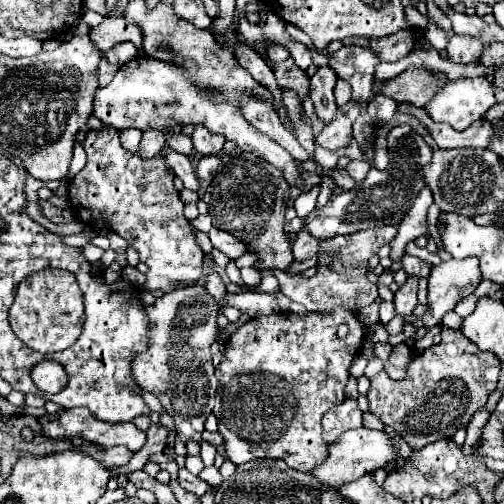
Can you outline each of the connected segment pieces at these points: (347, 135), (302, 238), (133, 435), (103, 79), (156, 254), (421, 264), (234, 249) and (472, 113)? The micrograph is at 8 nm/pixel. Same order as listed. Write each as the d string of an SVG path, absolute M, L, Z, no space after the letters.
M339 109L337 115L335 115L335 121L325 125L323 131L315 137L315 145L323 147L323 149L329 149L329 151L345 147L351 141L353 121L355 121L353 113L347 115L347 113L341 113L341 109Z
M301 229L299 237L297 237L297 243L293 245L295 261L303 261L303 259L309 259L309 257L315 257L317 251L319 251L319 243L321 243L319 237L313 237L307 229Z
M75 407L75 409L63 409L55 415L45 415L39 419L43 433L57 439L57 437L83 437L87 441L113 447L113 445L125 445L133 453L139 451L145 441L147 433L137 429L133 423L105 423L89 415L89 409Z
M107 59L101 61L101 67L97 71L97 75L99 75L99 87L109 85L113 81L113 77L115 77L117 71L119 71L119 65L111 65Z
M105 125L101 131L89 131L83 147L87 151L87 165L71 179L69 183L69 207L87 229L97 233L113 231L121 235L141 257L141 263L149 267L147 271L147 291L173 291L183 281L199 281L203 271L203 249L183 215L183 201L179 191L173 187L173 175L167 173L169 167L161 163L161 157L153 157L151 161L143 161L139 155L125 151L119 143L119 131L115 127Z
M405 253L403 255L403 269L407 271L407 275L417 275L419 273L419 277L427 277L431 273L433 265L423 261L423 259L419 259L419 257L413 257L413 255Z
M215 227L209 231L209 239L211 239L211 243L213 243L215 249L223 251L231 259L237 259L237 257L241 257L241 255L245 255L245 253L251 251L243 239L235 237L233 233L215 229Z
M479 77L449 81L425 109L433 121L449 123L453 129L465 131L465 127L481 119L495 103L491 81Z

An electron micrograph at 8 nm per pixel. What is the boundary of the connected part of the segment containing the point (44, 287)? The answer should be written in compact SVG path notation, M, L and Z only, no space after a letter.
M45 269L25 277L11 305L9 323L13 333L39 353L55 353L71 347L83 331L83 293L75 277L57 269Z

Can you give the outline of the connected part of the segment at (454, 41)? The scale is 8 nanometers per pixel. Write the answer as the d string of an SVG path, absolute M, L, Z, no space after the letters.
M453 35L447 43L447 57L451 57L453 63L471 63L479 61L483 55L483 49L491 45L489 41L483 41L481 37L471 35Z

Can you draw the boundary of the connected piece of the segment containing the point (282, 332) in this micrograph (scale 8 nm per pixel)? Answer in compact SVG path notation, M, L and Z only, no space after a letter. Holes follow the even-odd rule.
M337 307L333 311L325 311L325 313L303 313L303 315L299 315L299 313L273 313L267 317L251 319L243 327L239 327L229 337L227 347L225 347L225 355L223 355L221 363L215 367L215 377L219 381L219 387L217 387L217 407L213 409L213 413L219 423L219 433L223 437L223 449L225 449L227 459L235 465L241 465L241 463L253 461L257 457L271 457L271 459L283 459L283 461L287 461L289 467L299 469L299 471L313 471L315 467L325 463L329 451L327 451L327 443L321 439L321 417L325 411L329 411L329 407L341 403L345 399L345 383L349 379L349 365L355 359L355 353L361 349L363 341L365 341L365 325L357 319L357 313L343 309L343 307ZM341 323L349 325L349 335L345 339L337 337L337 327Z

